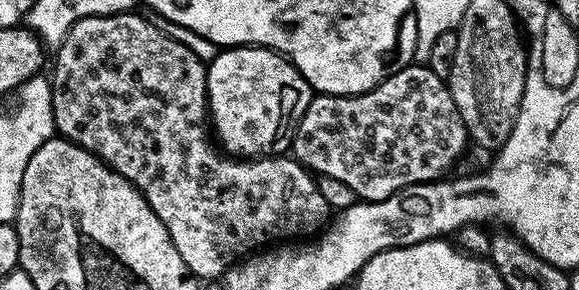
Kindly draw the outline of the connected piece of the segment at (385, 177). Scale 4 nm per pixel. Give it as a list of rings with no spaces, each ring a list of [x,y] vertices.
[[[412,62],[359,96],[316,95],[297,126],[290,151],[304,168],[345,182],[360,201],[366,202],[389,198],[411,184],[429,184],[446,177],[467,144],[467,127],[453,102],[448,81],[422,63]]]

